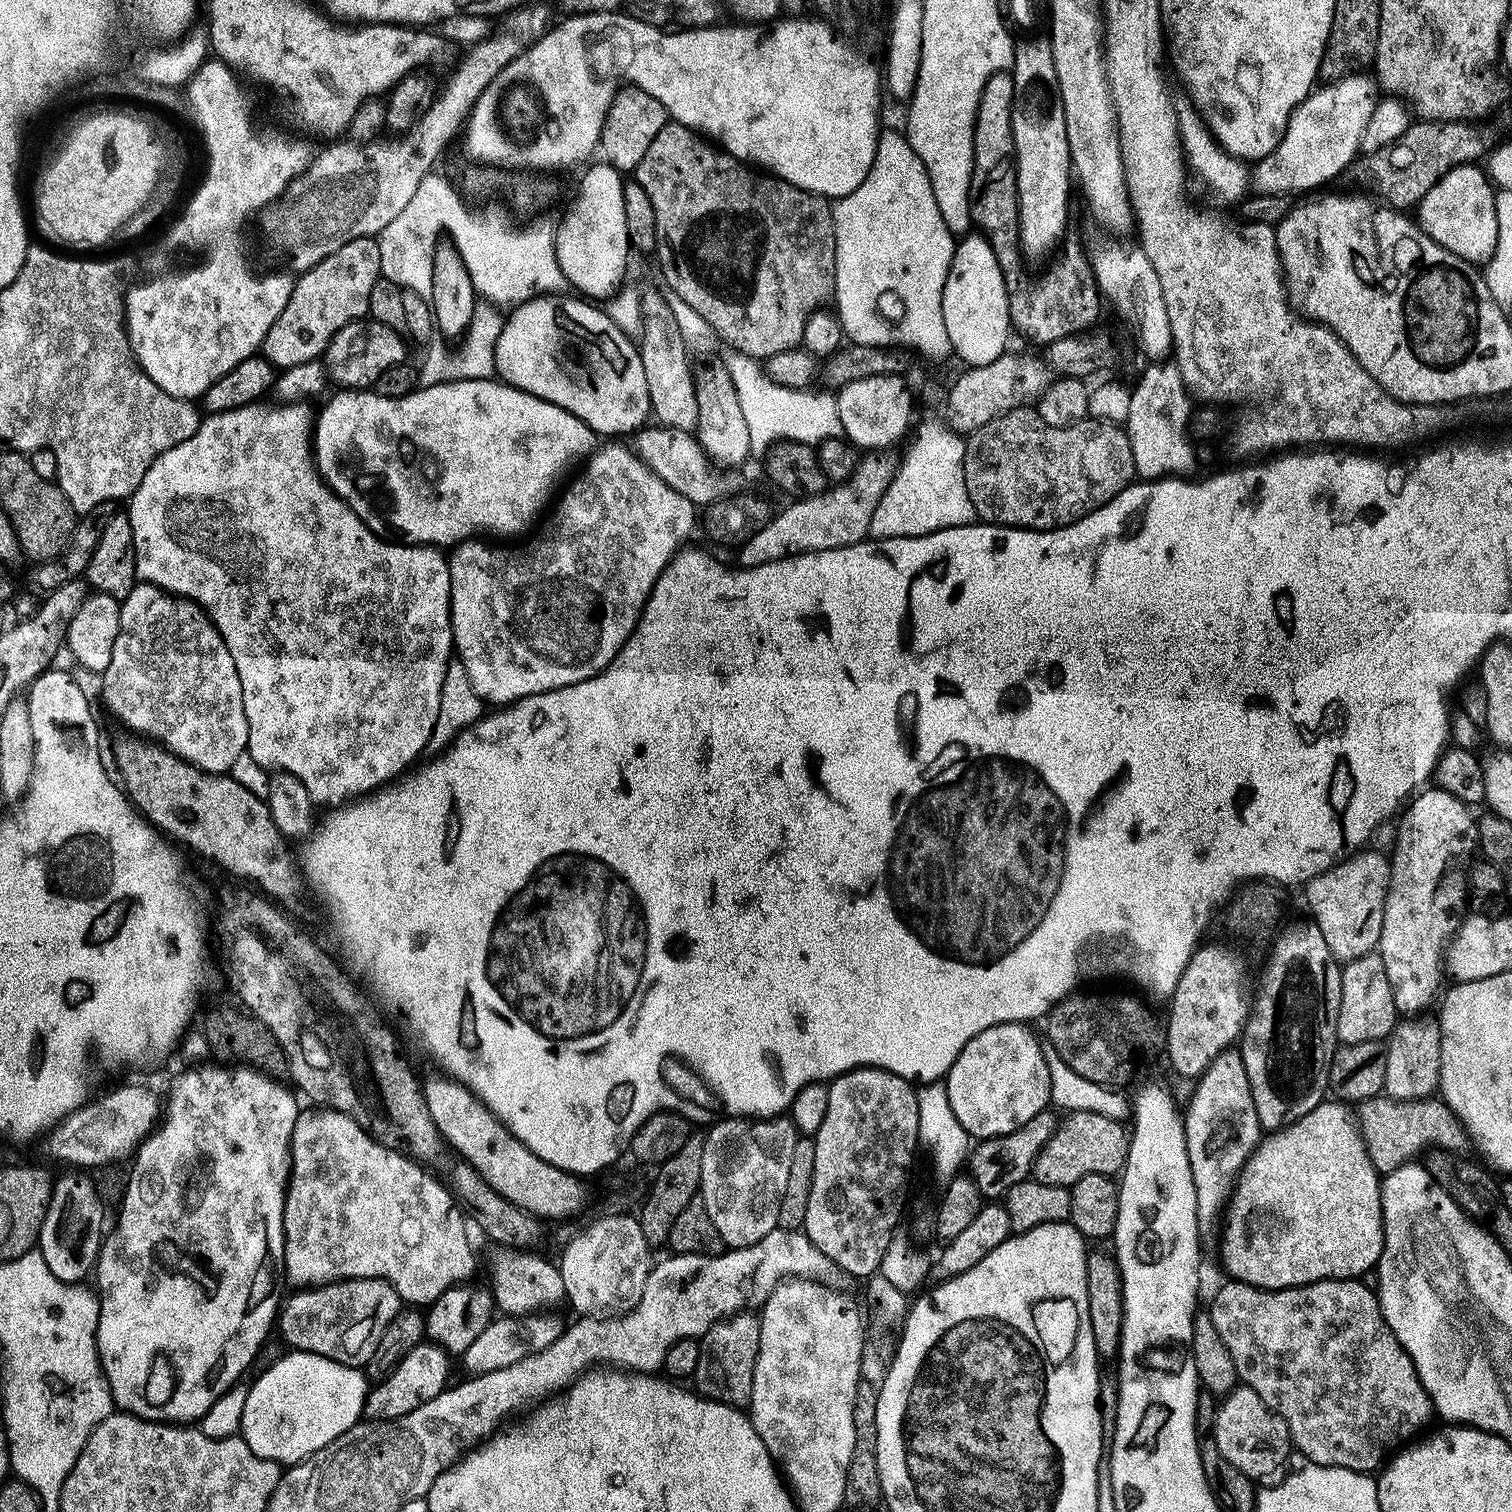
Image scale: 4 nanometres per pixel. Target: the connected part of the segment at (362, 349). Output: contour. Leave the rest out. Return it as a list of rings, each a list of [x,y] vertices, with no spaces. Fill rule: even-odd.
[[[365,318],[363,320],[352,320],[346,326],[342,326],[342,330],[338,330],[338,334],[334,334],[334,338],[328,344],[328,349],[324,351],[322,360],[326,365],[326,376],[329,381],[332,380],[344,390],[368,390],[376,383],[380,374],[383,374],[395,364],[405,363],[404,356],[404,340],[405,337],[401,333],[395,332],[390,326],[386,326],[382,322]]]

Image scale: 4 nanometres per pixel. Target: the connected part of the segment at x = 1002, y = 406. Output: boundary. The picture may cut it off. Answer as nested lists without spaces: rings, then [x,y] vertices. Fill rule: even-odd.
[[[1005,354],[989,365],[965,367],[963,371],[957,378],[956,385],[947,389],[946,397],[947,419],[961,434],[978,430],[978,426],[986,426],[986,422],[1011,408],[1035,401],[1044,395],[1044,389],[1050,383],[1048,364],[1043,359],[1035,360],[1032,356]]]

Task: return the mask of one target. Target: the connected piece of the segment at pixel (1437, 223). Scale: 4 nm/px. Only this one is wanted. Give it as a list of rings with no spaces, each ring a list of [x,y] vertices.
[[[1479,163],[1456,165],[1444,176],[1438,178],[1429,192],[1420,200],[1414,216],[1425,232],[1438,246],[1450,250],[1450,254],[1458,254],[1466,262],[1477,266],[1487,265],[1488,259],[1498,246],[1498,214],[1496,213],[1496,194],[1489,173]]]

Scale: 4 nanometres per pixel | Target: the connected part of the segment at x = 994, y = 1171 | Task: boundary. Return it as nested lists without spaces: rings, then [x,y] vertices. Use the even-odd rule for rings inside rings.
[[[1045,1110],[1034,1114],[1030,1122],[1023,1124],[1018,1130],[1014,1130],[1005,1136],[995,1136],[989,1140],[980,1140],[971,1149],[970,1164],[972,1169],[970,1175],[972,1181],[978,1186],[981,1197],[1000,1198],[1009,1192],[1018,1182],[1029,1179],[1032,1167],[1046,1142],[1056,1133],[1058,1116],[1055,1111]]]

